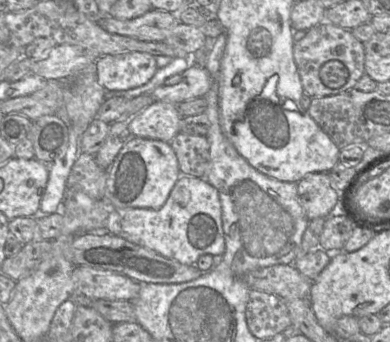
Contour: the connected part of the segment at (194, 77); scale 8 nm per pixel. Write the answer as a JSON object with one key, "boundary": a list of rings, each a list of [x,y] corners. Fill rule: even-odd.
{"boundary":[[[191,62],[184,72],[174,75],[156,87],[151,95],[155,102],[181,104],[204,97],[211,87],[211,77],[204,65]]]}

